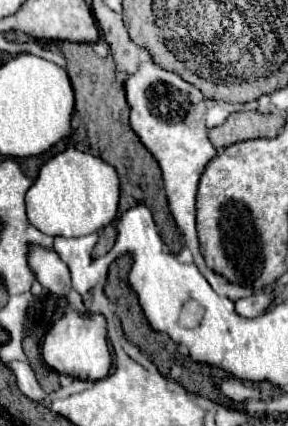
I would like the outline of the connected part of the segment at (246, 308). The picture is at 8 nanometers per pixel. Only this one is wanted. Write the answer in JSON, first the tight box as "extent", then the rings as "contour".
{"extent":[234,292,272,318],"contour":[[[254,292],[254,296],[250,296],[250,298],[236,300],[234,308],[244,318],[256,318],[256,316],[260,316],[266,310],[266,306],[270,302],[272,302],[272,294],[270,292]]]}

